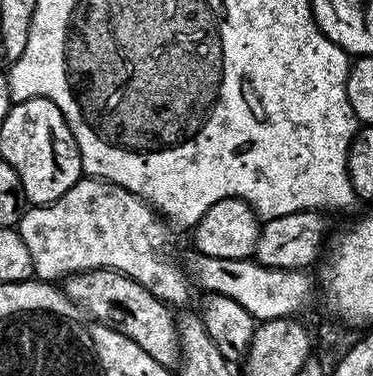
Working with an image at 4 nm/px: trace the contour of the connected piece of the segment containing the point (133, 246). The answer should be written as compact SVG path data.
M84 175L77 183L73 183L73 187L69 187L69 191L65 191L65 195L61 195L61 199L48 205L31 205L19 220L17 228L21 239L25 239L25 247L29 247L29 259L33 259L35 268L34 276L40 281L55 283L68 275L89 273L92 269L112 269L141 283L172 307L187 301L189 278L180 262L178 265L167 250L172 230L146 201L125 191L125 187Z

